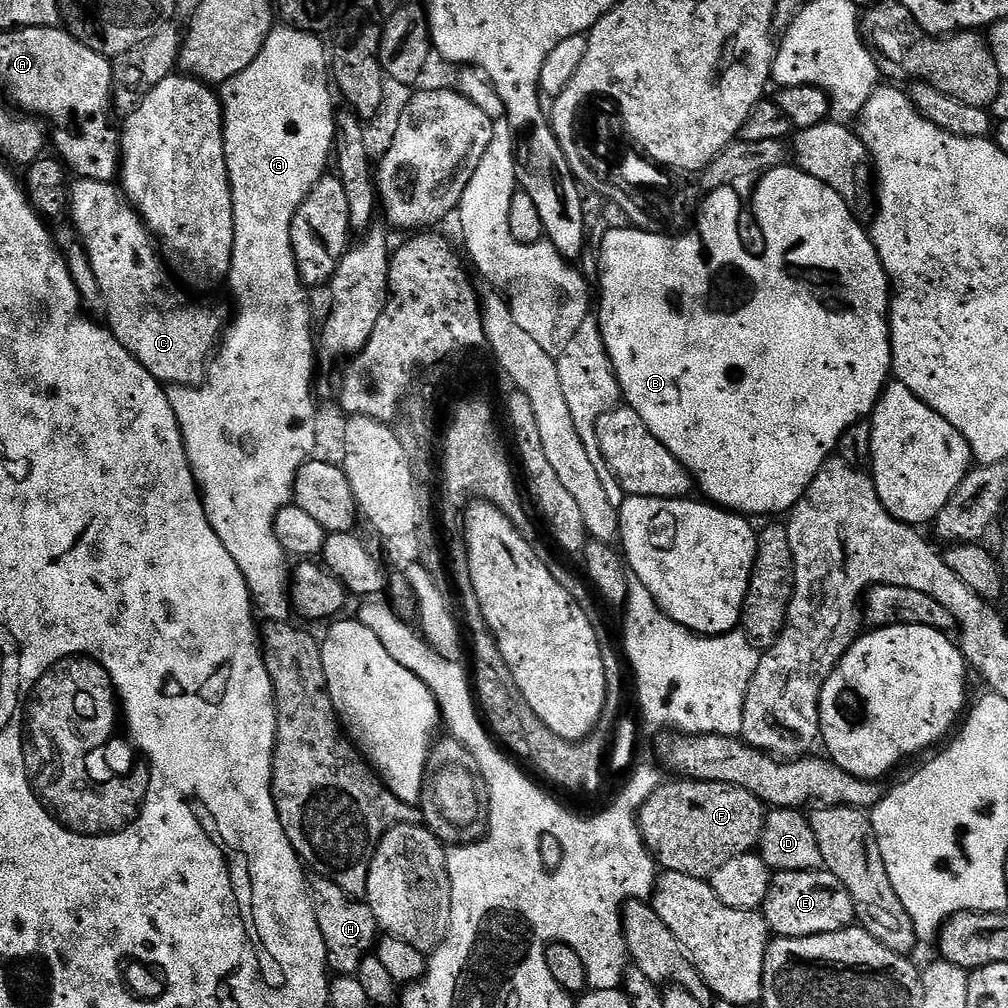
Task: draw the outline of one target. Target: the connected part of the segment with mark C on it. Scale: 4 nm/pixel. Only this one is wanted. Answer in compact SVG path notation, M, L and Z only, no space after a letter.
M77 179L70 188L70 220L84 242L84 248L90 258L90 266L94 266L94 278L98 278L98 290L104 299L103 311L108 312L106 326L114 334L114 338L118 338L118 342L122 342L122 346L126 346L126 350L130 350L132 357L161 384L165 386L195 386L204 383L204 378L208 374L209 363L217 351L222 333L225 331L226 319L224 320L223 314L218 309L211 308L208 304L195 304L194 301L187 300L186 297L179 296L178 293L171 292L168 289L168 272L164 269L163 262L160 261L160 256L162 257L161 249L154 243L144 221L140 219L136 209L128 203L128 198L123 191L115 183L107 184L106 182Z

